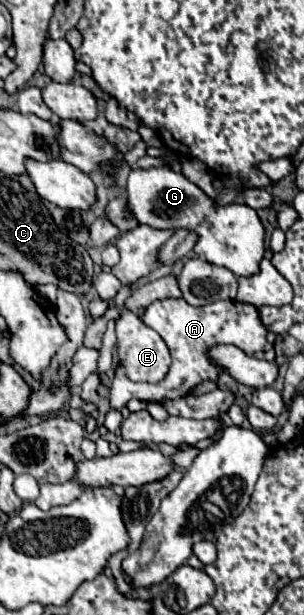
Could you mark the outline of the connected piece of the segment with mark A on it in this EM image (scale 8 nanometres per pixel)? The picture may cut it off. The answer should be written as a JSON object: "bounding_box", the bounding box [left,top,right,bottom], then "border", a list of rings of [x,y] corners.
{"bounding_box":[110,298,272,412],"border":[[[172,298],[158,300],[146,308],[142,322],[162,336],[162,340],[170,348],[172,366],[162,382],[150,384],[150,382],[128,380],[128,376],[124,372],[124,364],[118,362],[116,376],[114,376],[112,386],[110,386],[110,408],[118,410],[118,412],[122,408],[126,408],[126,404],[132,398],[138,398],[142,402],[164,404],[166,400],[178,400],[178,398],[188,396],[198,384],[202,384],[206,380],[216,382],[222,374],[222,368],[212,364],[210,356],[208,356],[208,348],[214,348],[216,344],[232,344],[248,356],[254,356],[256,352],[272,350],[272,344],[266,340],[268,330],[260,322],[258,310],[252,304],[244,304],[244,302],[236,302],[236,300],[214,302],[214,304],[200,306],[200,308],[190,306],[182,298],[180,300],[172,300]]]}

